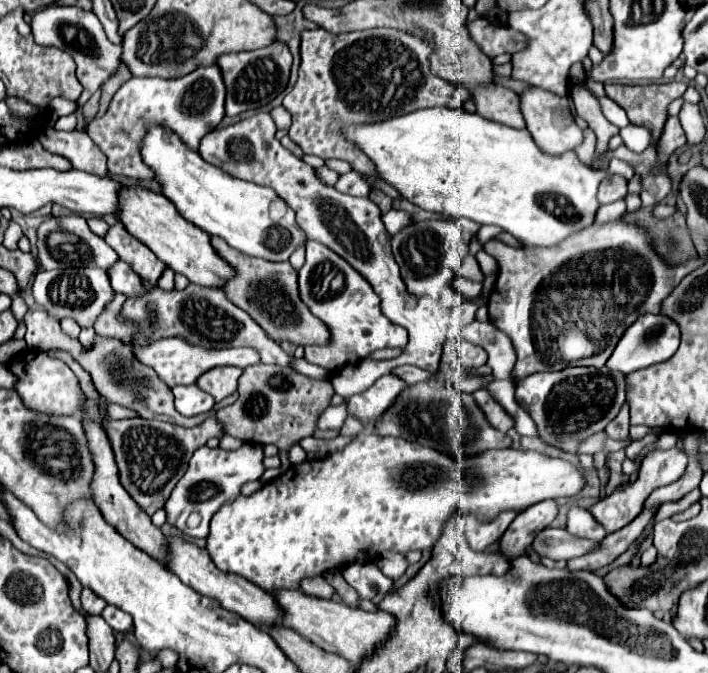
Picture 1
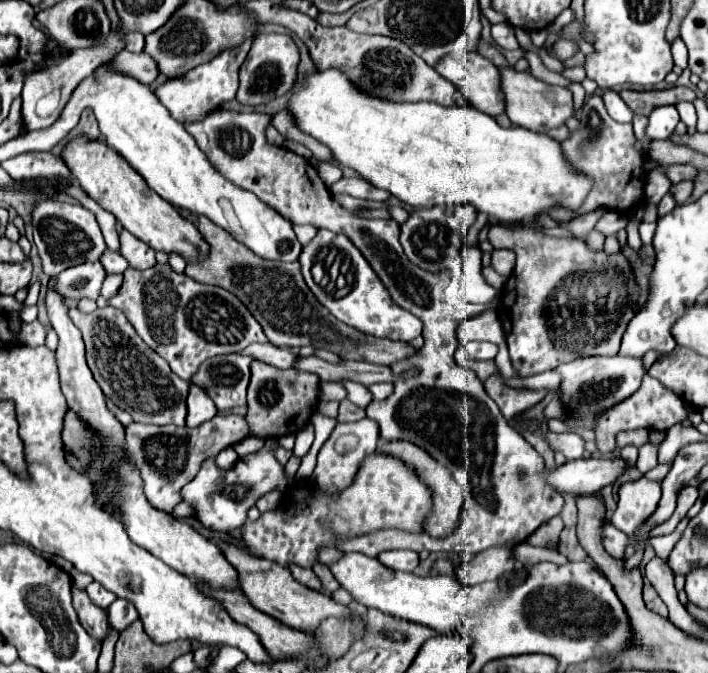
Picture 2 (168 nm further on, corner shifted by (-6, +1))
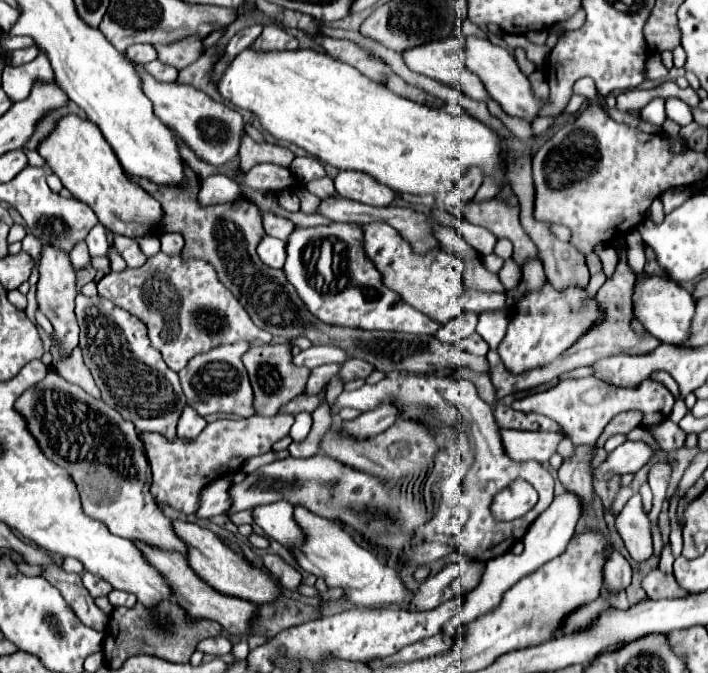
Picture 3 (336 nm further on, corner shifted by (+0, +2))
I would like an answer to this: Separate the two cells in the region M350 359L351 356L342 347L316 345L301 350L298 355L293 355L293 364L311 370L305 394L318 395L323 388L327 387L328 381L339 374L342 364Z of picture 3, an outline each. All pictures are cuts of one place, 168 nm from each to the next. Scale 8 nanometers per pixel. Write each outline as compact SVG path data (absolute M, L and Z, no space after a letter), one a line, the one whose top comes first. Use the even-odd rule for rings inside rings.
M316 345L307 350L301 350L298 355L293 355L293 364L305 366L312 370L325 364L343 364L350 360L351 356L342 347L334 345Z
M331 363L325 364L311 370L308 383L306 385L306 395L318 395L323 388L327 387L328 381L333 378L334 375L339 374L342 364Z

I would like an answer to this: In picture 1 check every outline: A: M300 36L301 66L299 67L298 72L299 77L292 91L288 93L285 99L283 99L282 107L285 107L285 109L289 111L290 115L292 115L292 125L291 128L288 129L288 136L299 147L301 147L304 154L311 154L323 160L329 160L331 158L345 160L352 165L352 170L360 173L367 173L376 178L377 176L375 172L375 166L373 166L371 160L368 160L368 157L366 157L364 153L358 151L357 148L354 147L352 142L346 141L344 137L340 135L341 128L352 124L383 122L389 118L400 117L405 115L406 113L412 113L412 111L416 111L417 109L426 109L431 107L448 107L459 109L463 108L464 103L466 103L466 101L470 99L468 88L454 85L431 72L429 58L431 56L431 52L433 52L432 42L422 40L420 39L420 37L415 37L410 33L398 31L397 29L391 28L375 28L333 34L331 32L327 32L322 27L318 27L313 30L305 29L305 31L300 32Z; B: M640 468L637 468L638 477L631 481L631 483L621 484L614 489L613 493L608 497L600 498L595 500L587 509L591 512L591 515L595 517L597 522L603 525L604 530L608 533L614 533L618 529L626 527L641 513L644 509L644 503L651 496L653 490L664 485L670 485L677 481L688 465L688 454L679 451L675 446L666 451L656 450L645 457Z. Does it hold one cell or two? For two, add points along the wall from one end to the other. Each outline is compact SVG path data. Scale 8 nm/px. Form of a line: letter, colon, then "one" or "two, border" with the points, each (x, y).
A: one
B: one

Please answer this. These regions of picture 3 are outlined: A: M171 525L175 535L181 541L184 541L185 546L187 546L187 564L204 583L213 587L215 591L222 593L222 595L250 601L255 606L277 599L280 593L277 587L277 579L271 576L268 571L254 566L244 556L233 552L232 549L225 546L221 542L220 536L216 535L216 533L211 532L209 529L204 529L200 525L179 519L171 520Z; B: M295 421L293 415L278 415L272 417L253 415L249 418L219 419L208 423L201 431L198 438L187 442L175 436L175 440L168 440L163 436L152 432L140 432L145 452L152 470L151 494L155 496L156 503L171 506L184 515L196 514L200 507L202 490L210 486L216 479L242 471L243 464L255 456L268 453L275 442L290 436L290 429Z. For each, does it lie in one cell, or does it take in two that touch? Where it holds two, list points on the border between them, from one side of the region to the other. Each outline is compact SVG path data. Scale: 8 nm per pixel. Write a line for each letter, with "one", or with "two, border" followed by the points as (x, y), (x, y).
A: one
B: one

